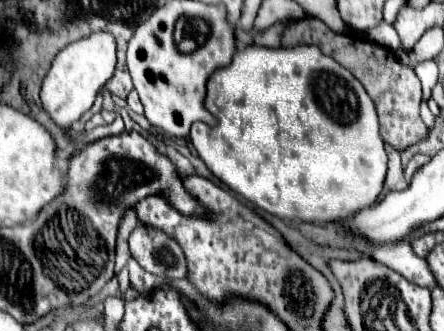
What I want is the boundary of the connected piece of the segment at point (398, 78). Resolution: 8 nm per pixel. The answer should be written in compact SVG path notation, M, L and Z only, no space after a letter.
M306 18L306 20L296 20L284 28L282 32L282 46L298 46L298 44L314 44L318 46L324 54L332 56L338 64L348 68L364 86L372 102L376 104L378 118L380 118L380 134L386 144L396 148L398 152L406 150L412 144L418 144L420 140L426 138L426 124L420 120L420 80L416 78L414 70L400 64L394 52L388 48L374 44L372 40L364 40L358 36L350 34L336 34L322 20L318 18Z

